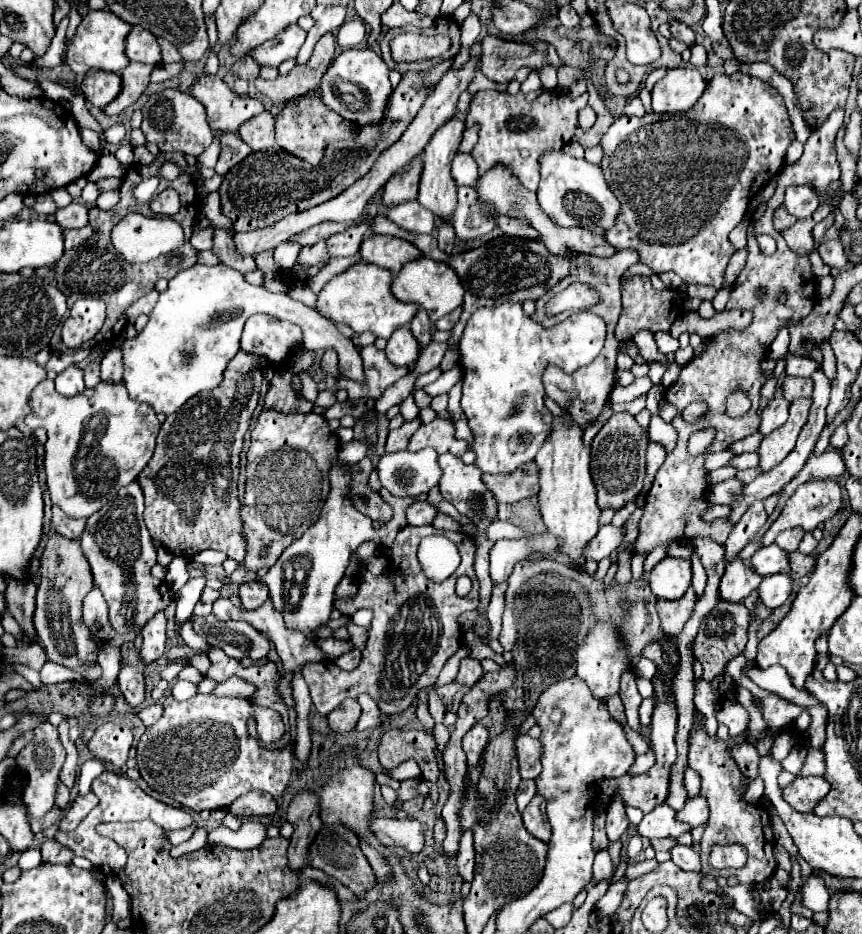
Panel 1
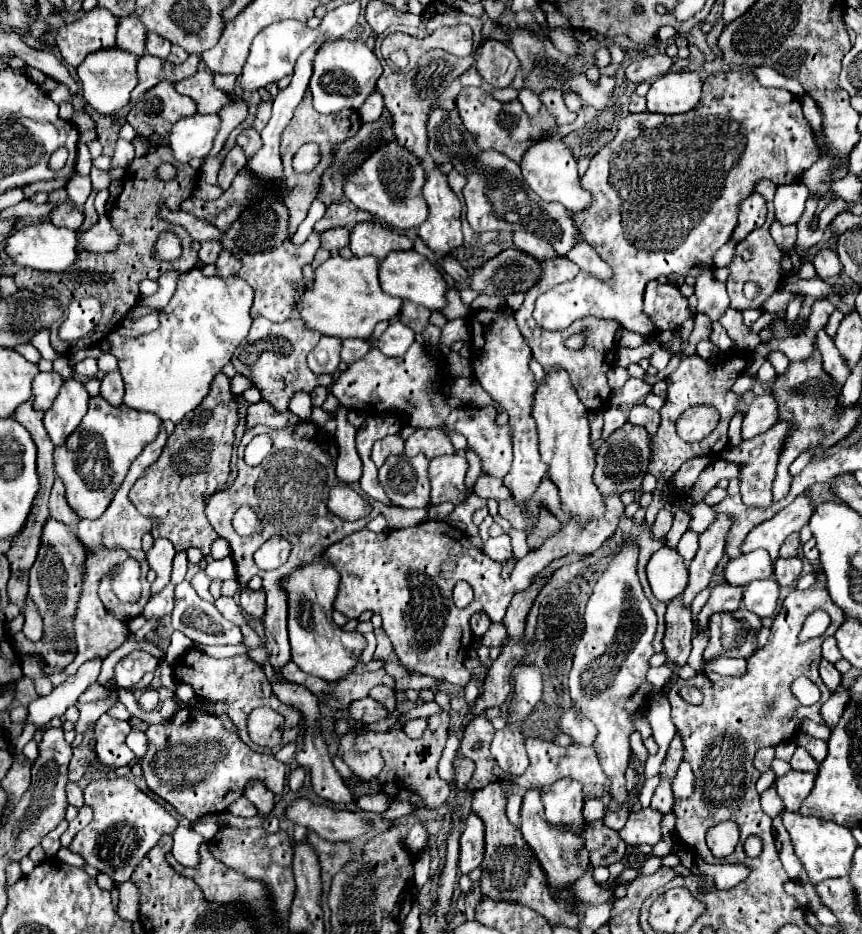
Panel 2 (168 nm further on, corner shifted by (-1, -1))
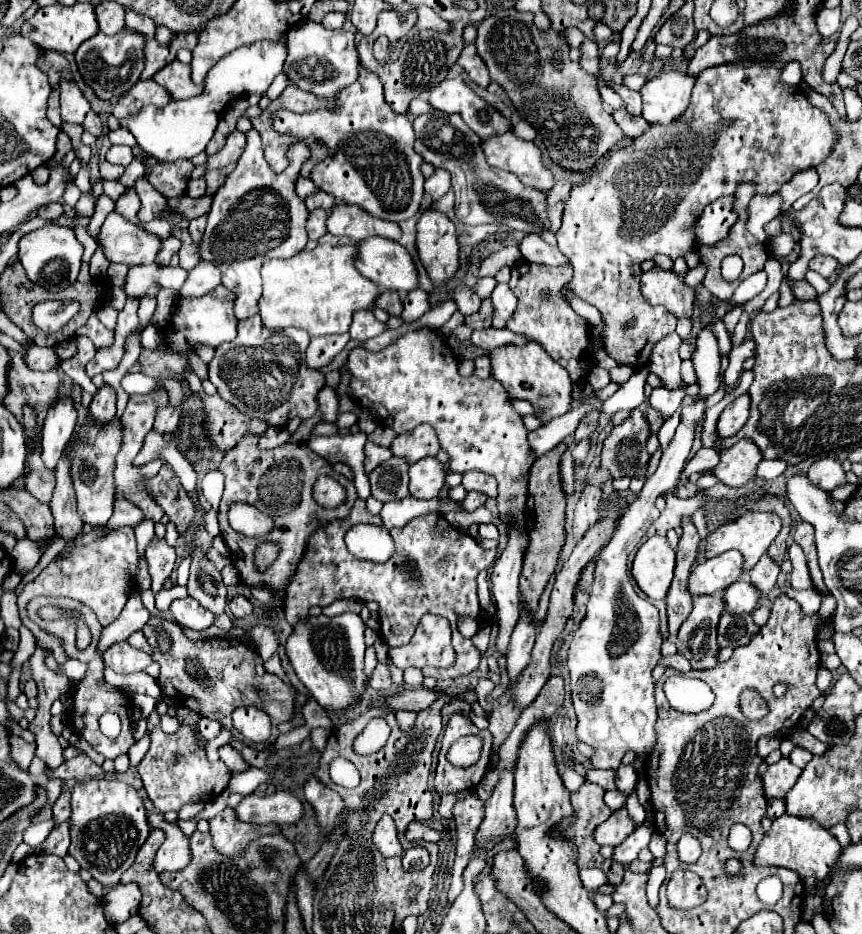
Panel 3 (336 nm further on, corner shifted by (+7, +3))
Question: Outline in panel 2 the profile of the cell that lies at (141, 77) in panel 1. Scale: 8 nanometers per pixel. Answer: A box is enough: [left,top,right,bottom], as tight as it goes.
[131,54,199,102]

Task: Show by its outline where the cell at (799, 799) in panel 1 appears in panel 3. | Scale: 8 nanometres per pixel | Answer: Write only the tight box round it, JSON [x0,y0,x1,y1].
[763,758,801,798]

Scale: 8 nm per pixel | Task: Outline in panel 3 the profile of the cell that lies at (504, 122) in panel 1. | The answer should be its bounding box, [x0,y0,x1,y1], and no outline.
[429,78,511,138]

